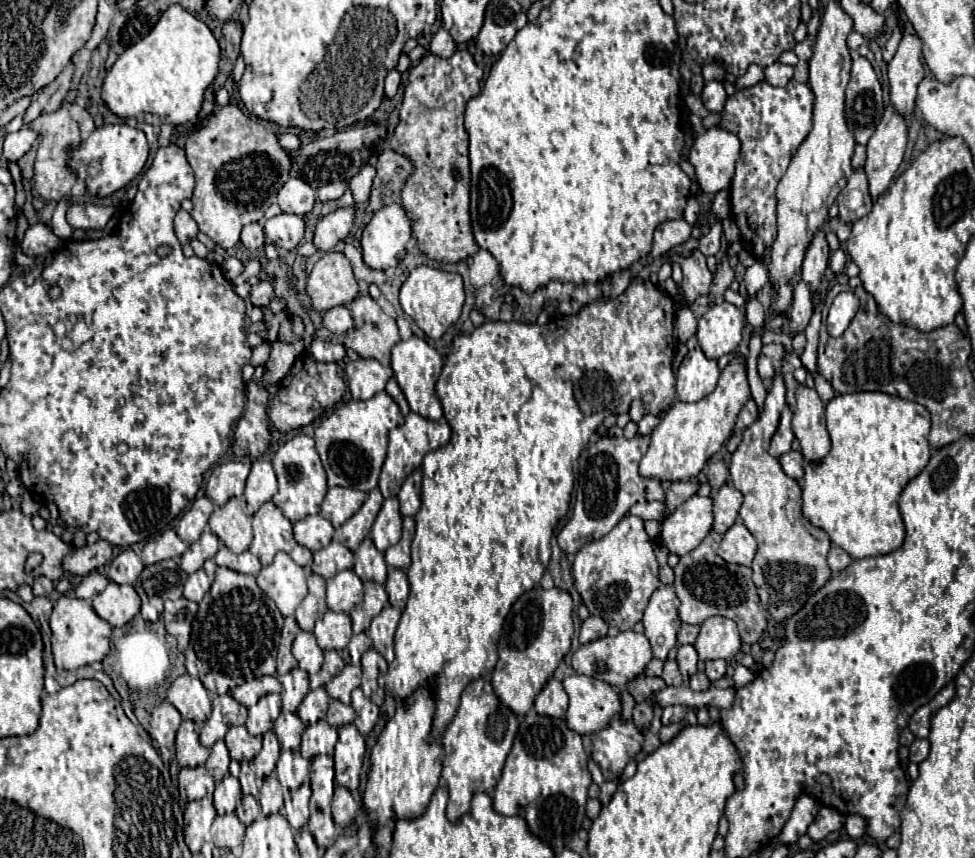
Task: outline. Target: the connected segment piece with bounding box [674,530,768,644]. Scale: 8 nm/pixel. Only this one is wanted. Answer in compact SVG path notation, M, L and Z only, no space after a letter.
M712 530L696 550L680 556L680 562L674 568L674 588L680 600L678 616L686 624L702 624L710 616L726 616L738 624L744 644L756 644L768 628L768 610L760 604L760 596L752 582L752 570L734 564L728 568L728 564L716 554L720 540L722 534Z

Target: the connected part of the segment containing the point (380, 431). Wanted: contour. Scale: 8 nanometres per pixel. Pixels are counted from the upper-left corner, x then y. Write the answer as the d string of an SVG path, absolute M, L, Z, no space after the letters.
M378 392L370 400L342 402L322 418L316 426L316 452L328 474L328 486L348 486L370 492L378 484L382 464L386 460L388 432L402 420L398 404L386 394Z

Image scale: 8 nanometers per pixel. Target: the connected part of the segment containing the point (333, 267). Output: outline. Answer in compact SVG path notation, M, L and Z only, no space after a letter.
M342 252L324 254L308 276L308 296L312 308L326 312L340 304L350 304L358 296L358 282L352 276L352 266Z

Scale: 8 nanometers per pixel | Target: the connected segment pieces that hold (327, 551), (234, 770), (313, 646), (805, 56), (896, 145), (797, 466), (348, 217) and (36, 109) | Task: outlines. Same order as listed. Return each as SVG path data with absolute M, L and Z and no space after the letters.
M332 540L326 548L314 552L314 566L312 570L324 578L332 578L336 572L352 568L354 554L338 540Z
M231 760L229 772L238 778L244 795L252 795L258 799L259 788L256 785L256 776L249 763Z
M300 632L292 644L292 654L298 660L300 668L308 674L316 674L322 666L322 650L316 642L316 636L312 632Z
M808 36L804 42L796 44L796 46L794 46L796 56L798 56L800 60L810 60L810 56L812 56L812 44L814 44L814 40L812 40L810 36Z
M888 106L882 122L878 124L876 132L868 142L868 158L864 164L872 200L878 200L892 184L896 170L902 164L906 134L906 122Z
M788 452L784 456L780 456L780 464L784 468L784 472L794 478L794 480L802 480L804 478L804 458L800 452Z
M342 206L336 208L334 212L326 214L314 232L314 244L318 250L328 252L332 250L340 240L344 240L352 226L354 226L354 218L356 218L356 208L354 206Z
M70 62L62 74L52 82L48 84L46 88L42 88L30 102L26 114L24 114L24 124L32 124L38 116L42 114L48 114L48 112L56 112L62 104L62 98L66 96L68 88L70 88L70 78L72 78L72 72L74 72L74 64Z

